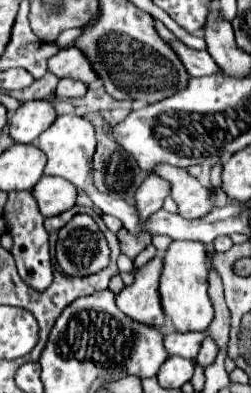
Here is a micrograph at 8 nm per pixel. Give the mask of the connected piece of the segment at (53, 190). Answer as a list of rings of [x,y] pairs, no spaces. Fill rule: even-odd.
[[[47,175],[39,179],[39,183],[33,187],[31,193],[43,217],[61,215],[63,211],[75,205],[75,197],[77,197],[77,191],[69,181],[63,181],[61,177],[47,177]]]

